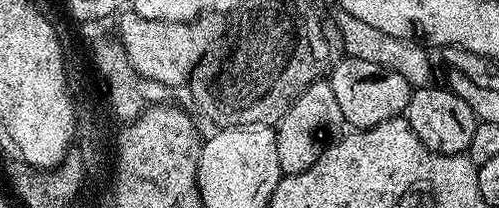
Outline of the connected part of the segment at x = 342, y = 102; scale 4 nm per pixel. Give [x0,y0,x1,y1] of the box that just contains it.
[328,56,412,130]

